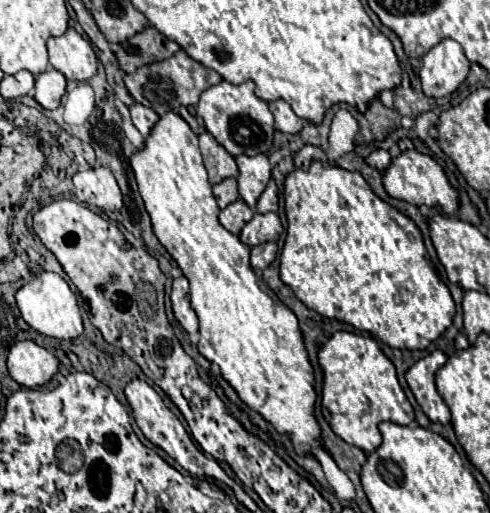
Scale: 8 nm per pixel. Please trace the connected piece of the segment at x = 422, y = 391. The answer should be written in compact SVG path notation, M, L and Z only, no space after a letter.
M434 350L426 358L418 360L414 366L410 366L406 370L406 382L408 382L416 402L420 404L422 412L432 422L440 422L440 424L450 422L450 410L444 404L444 400L440 398L436 384L434 384L434 374L444 364L446 364L446 354L440 350Z

